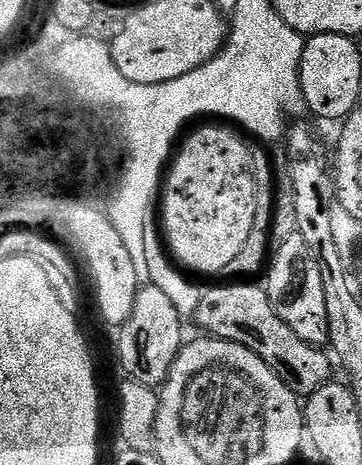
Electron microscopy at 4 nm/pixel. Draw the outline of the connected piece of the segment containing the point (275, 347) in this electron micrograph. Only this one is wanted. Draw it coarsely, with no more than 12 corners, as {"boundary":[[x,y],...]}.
{"boundary":[[214,286],[193,321],[256,352],[293,394],[331,381],[325,349],[265,289]]}

